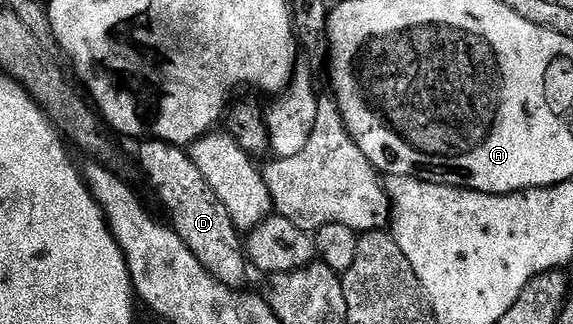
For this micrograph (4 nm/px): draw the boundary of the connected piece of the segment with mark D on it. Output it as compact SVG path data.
M153 137L141 141L139 146L140 166L148 173L148 182L156 189L161 204L168 209L167 221L176 235L198 256L198 264L202 264L214 280L233 288L243 287L250 263L241 231L236 229L234 220L230 220L230 212L222 208L222 200L214 196L214 188L210 188L202 172L198 172L194 160L190 160L187 149Z

